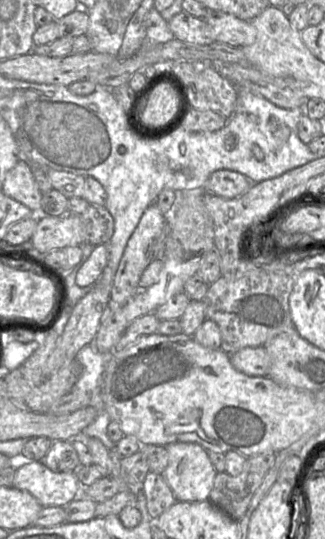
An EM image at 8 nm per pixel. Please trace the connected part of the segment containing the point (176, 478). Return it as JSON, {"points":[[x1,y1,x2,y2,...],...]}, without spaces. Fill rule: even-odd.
{"points":[[174,442,166,447,169,462,162,475,176,500,209,500,217,471,207,450,192,442]]}

